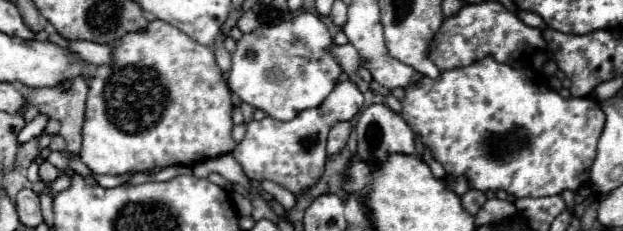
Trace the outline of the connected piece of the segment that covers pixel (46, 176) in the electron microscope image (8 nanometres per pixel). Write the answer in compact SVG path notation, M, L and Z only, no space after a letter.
M44 161L42 165L40 165L40 171L38 171L38 177L40 177L40 181L44 181L46 185L50 185L52 181L56 181L60 175L70 175L70 171L58 171L56 167L52 167L48 161Z

